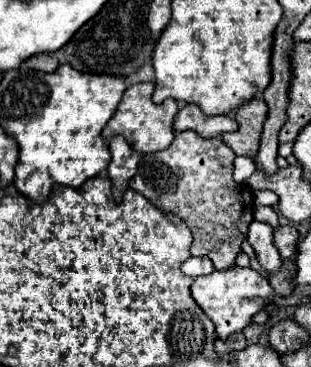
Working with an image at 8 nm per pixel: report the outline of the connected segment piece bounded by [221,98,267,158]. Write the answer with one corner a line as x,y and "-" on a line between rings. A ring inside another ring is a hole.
251,98
247,104
241,104
233,116
239,122
239,130
221,134
221,138
227,146
235,150
237,156
253,158
259,148
259,136
263,120
267,116
267,104
261,98

